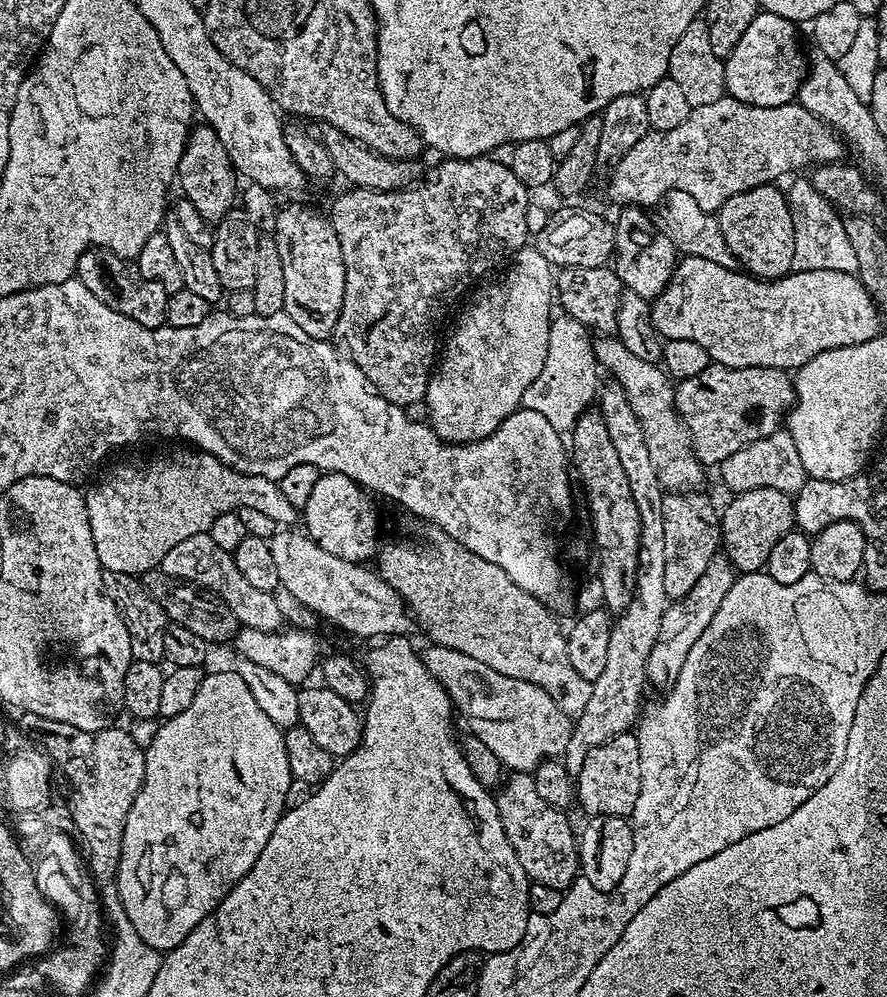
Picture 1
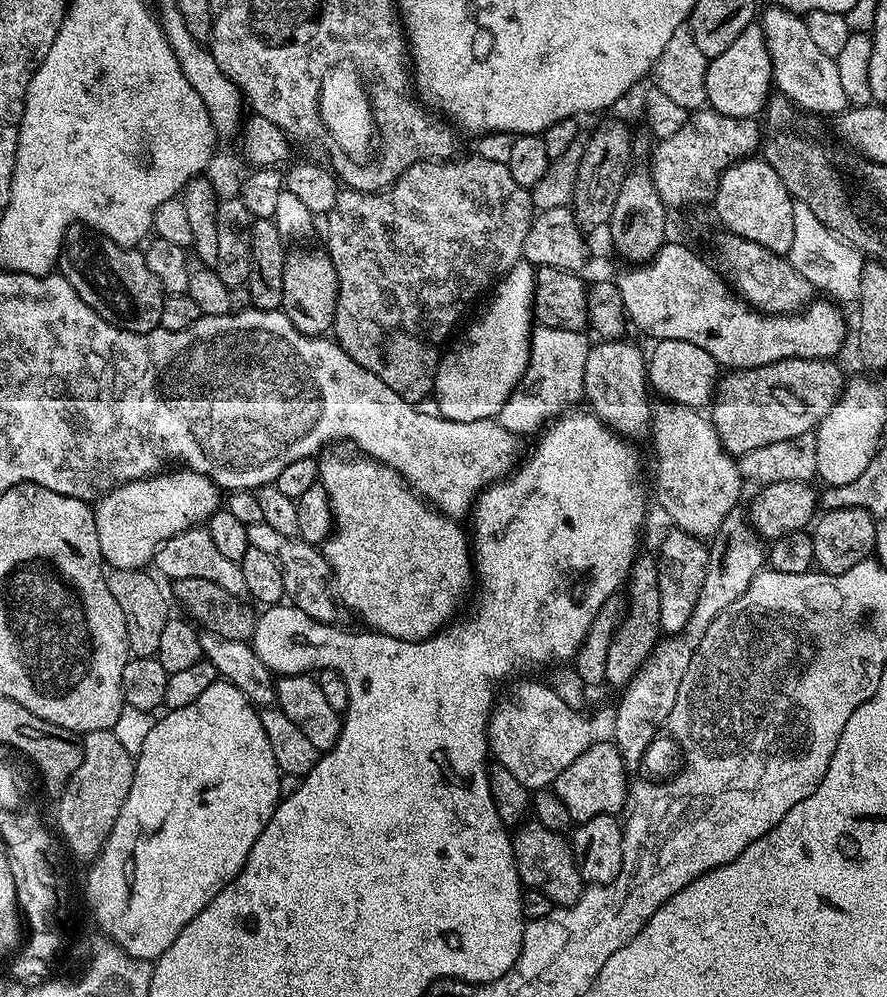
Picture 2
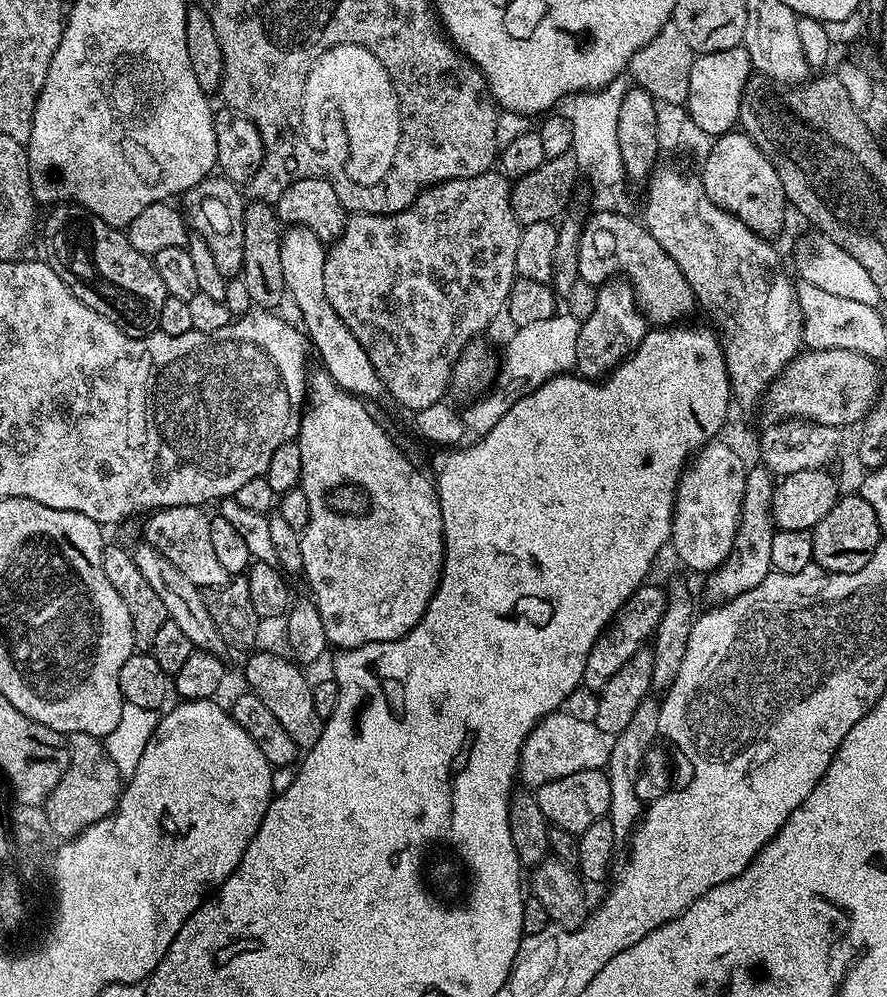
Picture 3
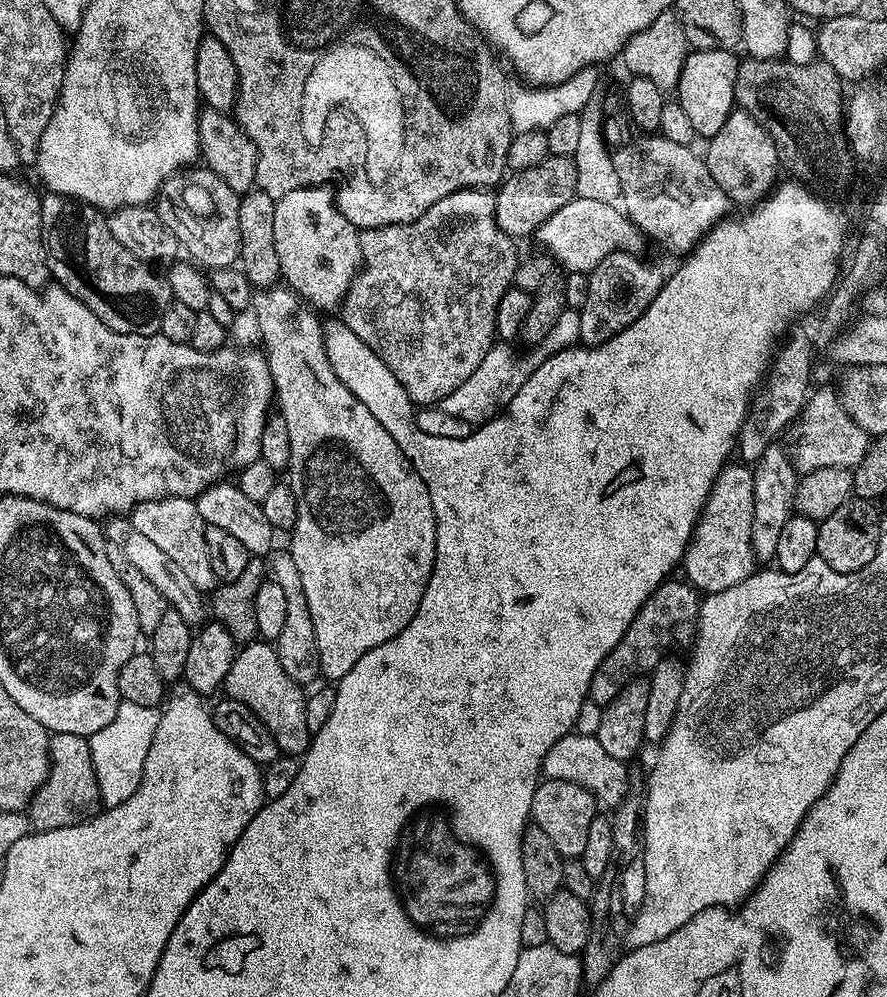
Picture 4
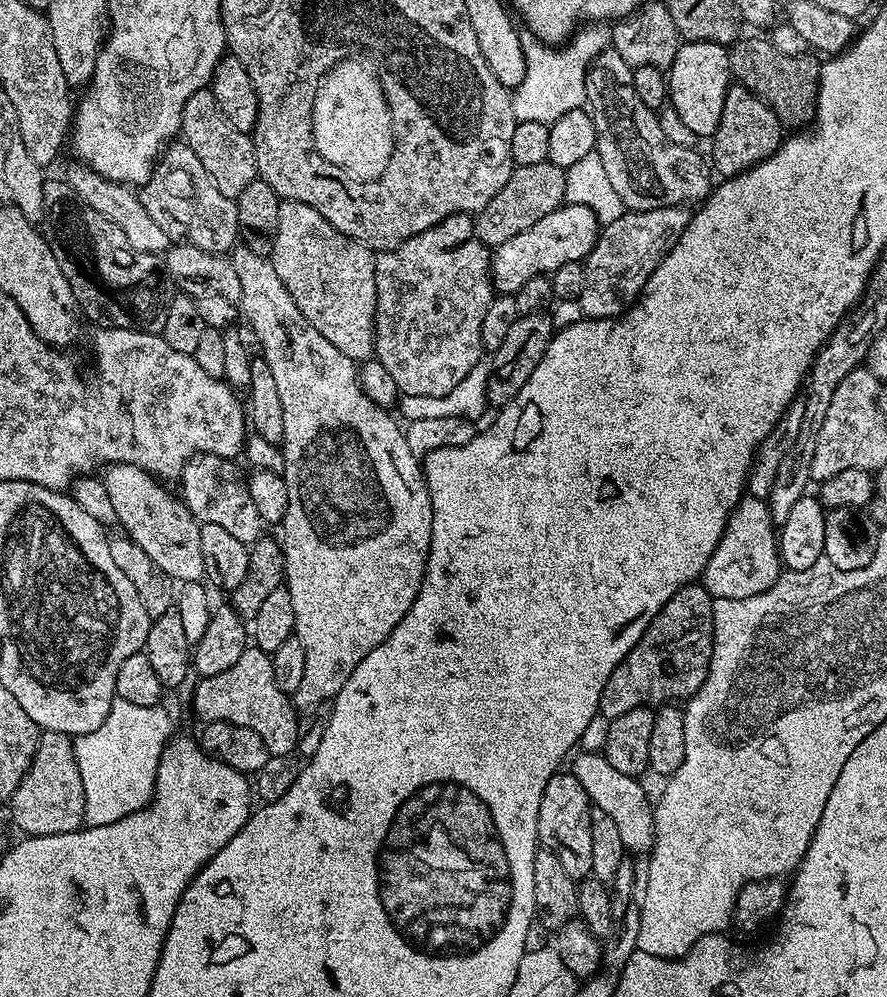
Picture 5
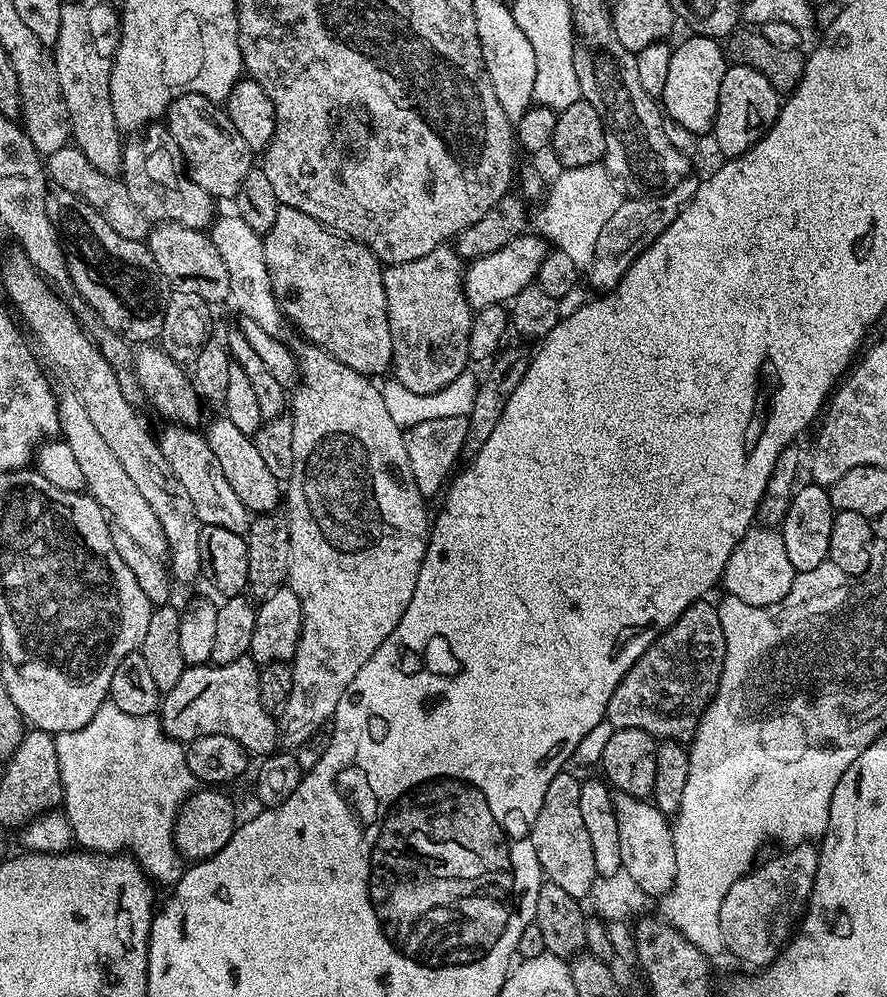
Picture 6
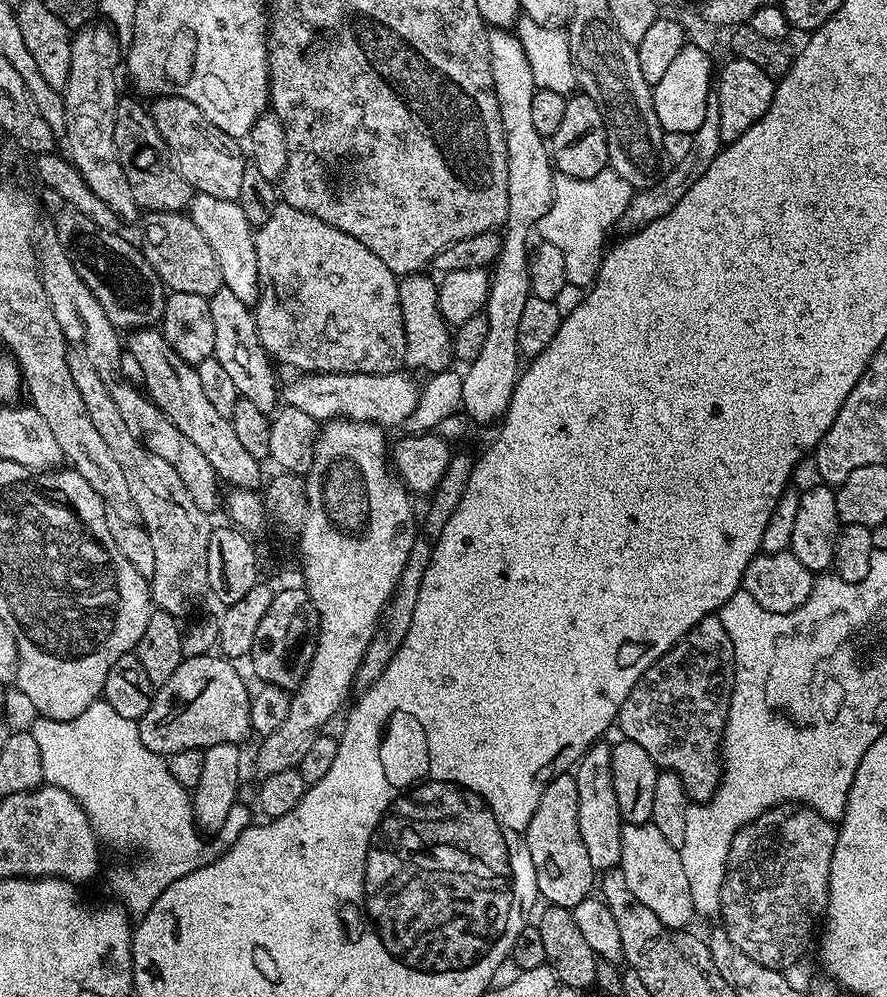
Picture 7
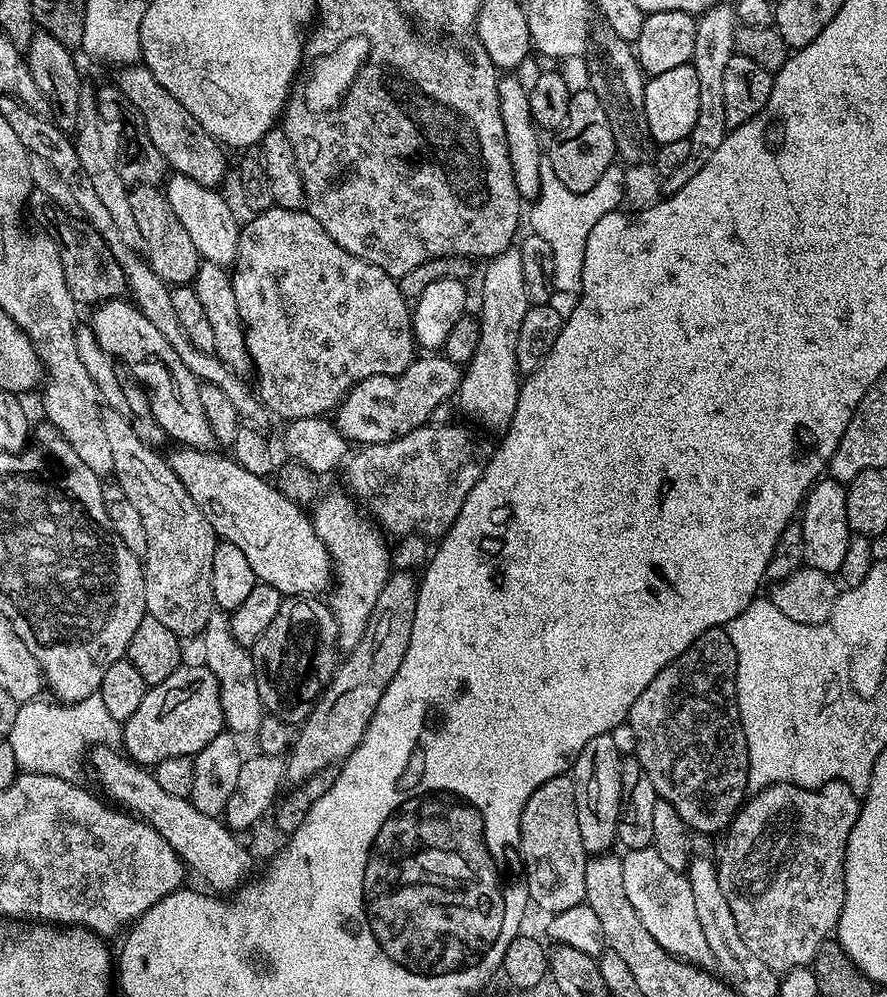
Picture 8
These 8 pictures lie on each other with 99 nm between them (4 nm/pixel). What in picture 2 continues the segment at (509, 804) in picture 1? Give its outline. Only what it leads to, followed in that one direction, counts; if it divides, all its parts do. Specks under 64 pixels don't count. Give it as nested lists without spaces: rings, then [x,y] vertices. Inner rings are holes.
[[[528,822],[515,829],[512,849],[520,882],[525,889],[541,891],[556,906],[577,904],[580,901],[586,882],[580,877],[580,868],[576,865],[575,856],[572,855],[571,843],[561,833],[547,829],[537,822]]]

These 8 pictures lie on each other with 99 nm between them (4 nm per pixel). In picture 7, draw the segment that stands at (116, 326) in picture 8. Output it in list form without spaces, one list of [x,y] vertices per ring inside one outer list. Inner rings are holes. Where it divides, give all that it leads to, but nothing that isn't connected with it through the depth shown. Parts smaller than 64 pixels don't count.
[[[141,328],[129,336],[132,337],[126,340],[126,352],[129,357],[132,355],[133,362],[140,367],[140,376],[144,379],[142,388],[148,399],[160,408],[174,426],[178,426],[178,430],[182,430],[182,434],[186,434],[186,438],[190,438],[190,442],[194,442],[194,446],[198,446],[198,450],[202,450],[206,462],[210,462],[217,477],[229,489],[259,489],[262,484],[261,461],[241,445],[229,417],[218,414],[218,410],[214,410],[214,405],[206,399],[195,367],[170,350],[164,333],[159,330]]]

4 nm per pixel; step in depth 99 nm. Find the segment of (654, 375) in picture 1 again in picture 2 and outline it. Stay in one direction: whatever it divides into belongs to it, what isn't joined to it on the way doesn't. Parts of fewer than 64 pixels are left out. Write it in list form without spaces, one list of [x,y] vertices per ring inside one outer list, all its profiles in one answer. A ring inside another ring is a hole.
[[[660,402],[652,414],[651,436],[656,451],[657,502],[679,531],[701,538],[715,536],[722,518],[741,503],[742,485],[739,463],[720,444],[715,425],[703,411]]]

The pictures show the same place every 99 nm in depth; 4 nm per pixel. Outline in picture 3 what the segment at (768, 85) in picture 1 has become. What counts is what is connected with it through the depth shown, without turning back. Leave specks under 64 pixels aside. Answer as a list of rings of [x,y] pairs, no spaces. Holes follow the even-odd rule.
[[[744,47],[705,52],[692,61],[690,70],[690,94],[688,95],[688,118],[708,135],[708,138],[722,136],[737,127],[740,118],[740,103],[744,87],[752,79],[754,69],[750,54]]]

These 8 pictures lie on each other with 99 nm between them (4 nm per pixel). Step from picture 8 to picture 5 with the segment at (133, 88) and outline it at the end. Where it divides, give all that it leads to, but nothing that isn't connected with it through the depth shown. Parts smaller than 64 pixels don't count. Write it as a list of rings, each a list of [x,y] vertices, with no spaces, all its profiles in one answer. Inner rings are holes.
[[[211,87],[198,90],[186,98],[186,106],[182,110],[182,122],[180,123],[180,136],[183,143],[194,150],[198,162],[206,166],[206,174],[214,178],[214,186],[226,194],[226,198],[235,200],[250,186],[250,182],[258,179],[256,171],[256,155],[254,154],[254,142],[251,135],[236,129],[222,114],[222,106],[218,106],[218,98],[214,98]]]

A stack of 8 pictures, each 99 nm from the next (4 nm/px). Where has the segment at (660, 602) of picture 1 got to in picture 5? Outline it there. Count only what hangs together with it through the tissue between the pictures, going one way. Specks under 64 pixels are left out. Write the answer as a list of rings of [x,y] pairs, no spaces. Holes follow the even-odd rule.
[[[681,206],[642,212],[626,210],[614,222],[603,225],[596,245],[583,261],[586,286],[582,286],[579,298],[581,313],[589,320],[611,320],[628,311],[640,299],[648,279],[691,220],[692,212]]]

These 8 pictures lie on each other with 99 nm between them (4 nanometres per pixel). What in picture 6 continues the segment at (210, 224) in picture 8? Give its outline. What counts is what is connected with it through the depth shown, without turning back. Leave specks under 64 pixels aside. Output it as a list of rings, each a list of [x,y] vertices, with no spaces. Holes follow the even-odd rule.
[[[239,214],[232,216],[217,215],[210,225],[210,235],[214,246],[218,246],[218,254],[226,266],[226,274],[230,274],[230,294],[228,300],[237,308],[240,316],[250,318],[250,322],[258,322],[266,334],[277,338],[283,337],[286,321],[276,301],[274,290],[268,281],[266,270],[266,254],[264,253],[264,237],[259,232],[250,230],[246,222],[242,222]]]

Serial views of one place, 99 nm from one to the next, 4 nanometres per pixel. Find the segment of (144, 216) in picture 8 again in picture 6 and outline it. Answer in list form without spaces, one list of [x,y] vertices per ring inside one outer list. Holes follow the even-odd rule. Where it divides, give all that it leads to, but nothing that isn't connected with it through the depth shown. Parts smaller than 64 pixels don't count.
[[[157,223],[149,231],[146,243],[154,262],[158,262],[158,270],[175,291],[198,294],[198,298],[209,302],[228,300],[230,274],[226,274],[226,266],[218,254],[218,246],[214,246],[207,231],[181,224]]]

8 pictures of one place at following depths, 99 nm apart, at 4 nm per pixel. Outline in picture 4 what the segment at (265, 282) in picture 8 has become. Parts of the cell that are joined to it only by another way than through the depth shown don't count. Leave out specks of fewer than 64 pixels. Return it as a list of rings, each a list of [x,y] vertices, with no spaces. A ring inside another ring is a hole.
[[[317,186],[314,188],[299,188],[298,190],[290,190],[290,194],[282,194],[282,198],[278,198],[274,206],[274,251],[278,254],[278,266],[283,283],[291,288],[305,305],[311,306],[313,309],[319,310],[321,313],[332,312],[341,307],[344,303],[344,296],[350,290],[353,278],[362,267],[362,250],[360,246],[360,232],[352,223],[350,223],[344,215],[338,210],[334,199],[334,192],[331,187]]]

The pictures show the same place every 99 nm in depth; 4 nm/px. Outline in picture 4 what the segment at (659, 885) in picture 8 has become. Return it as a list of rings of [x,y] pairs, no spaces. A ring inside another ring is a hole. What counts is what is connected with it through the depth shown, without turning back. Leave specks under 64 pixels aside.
[[[576,730],[550,746],[542,772],[547,779],[574,782],[582,786],[590,795],[596,797],[596,803],[601,809],[615,810],[629,795],[628,772],[624,768],[627,768],[625,761],[610,758],[610,754],[606,754],[602,742],[598,742],[595,735],[583,736],[580,730]]]

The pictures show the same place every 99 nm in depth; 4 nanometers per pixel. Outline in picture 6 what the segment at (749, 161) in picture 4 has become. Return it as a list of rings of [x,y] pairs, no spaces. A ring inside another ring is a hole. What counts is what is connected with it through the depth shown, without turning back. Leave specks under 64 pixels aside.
[[[732,64],[729,66],[722,78],[722,87],[718,90],[718,110],[711,131],[711,135],[716,136],[716,148],[721,152],[721,157],[740,156],[746,150],[750,150],[750,146],[754,146],[768,133],[770,126],[774,126],[774,122],[780,113],[781,103],[781,93],[765,76],[758,74],[758,70],[754,70],[745,64]]]

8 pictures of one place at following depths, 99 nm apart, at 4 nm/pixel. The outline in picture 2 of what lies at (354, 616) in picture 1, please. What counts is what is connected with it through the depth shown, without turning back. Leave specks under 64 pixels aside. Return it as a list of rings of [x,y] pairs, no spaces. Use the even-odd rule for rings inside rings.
[[[265,523],[248,525],[248,542],[251,547],[263,550],[264,553],[270,554],[270,558],[279,562],[284,590],[291,603],[321,624],[331,624],[337,619],[335,616],[338,600],[334,595],[333,581],[330,579],[328,559],[317,545],[282,534],[274,530],[274,526]]]

